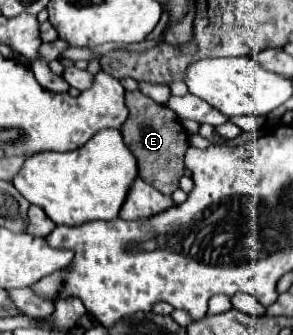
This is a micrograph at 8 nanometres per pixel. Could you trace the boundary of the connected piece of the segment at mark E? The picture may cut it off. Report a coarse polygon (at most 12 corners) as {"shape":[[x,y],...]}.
{"shape":[[127,93],[125,145],[139,177],[179,189],[189,133],[175,111]]}

